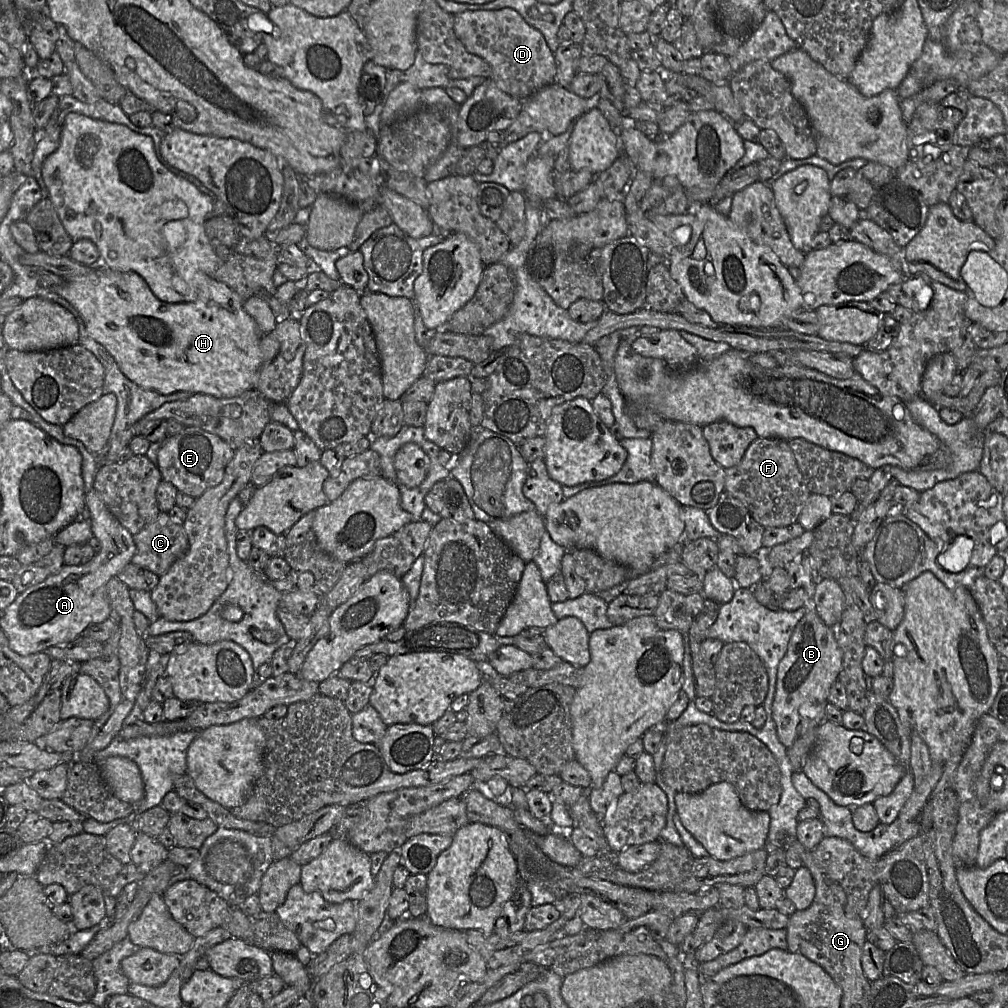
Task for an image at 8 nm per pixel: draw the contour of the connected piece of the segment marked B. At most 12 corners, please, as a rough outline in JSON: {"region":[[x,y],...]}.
{"region":[[809,606],[777,671],[786,748],[825,720],[843,652]]}

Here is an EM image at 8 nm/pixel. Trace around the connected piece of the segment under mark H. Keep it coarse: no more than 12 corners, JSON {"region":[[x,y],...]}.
{"region":[[103,265],[55,292],[140,387],[255,389],[263,336],[198,271],[159,300]]}

